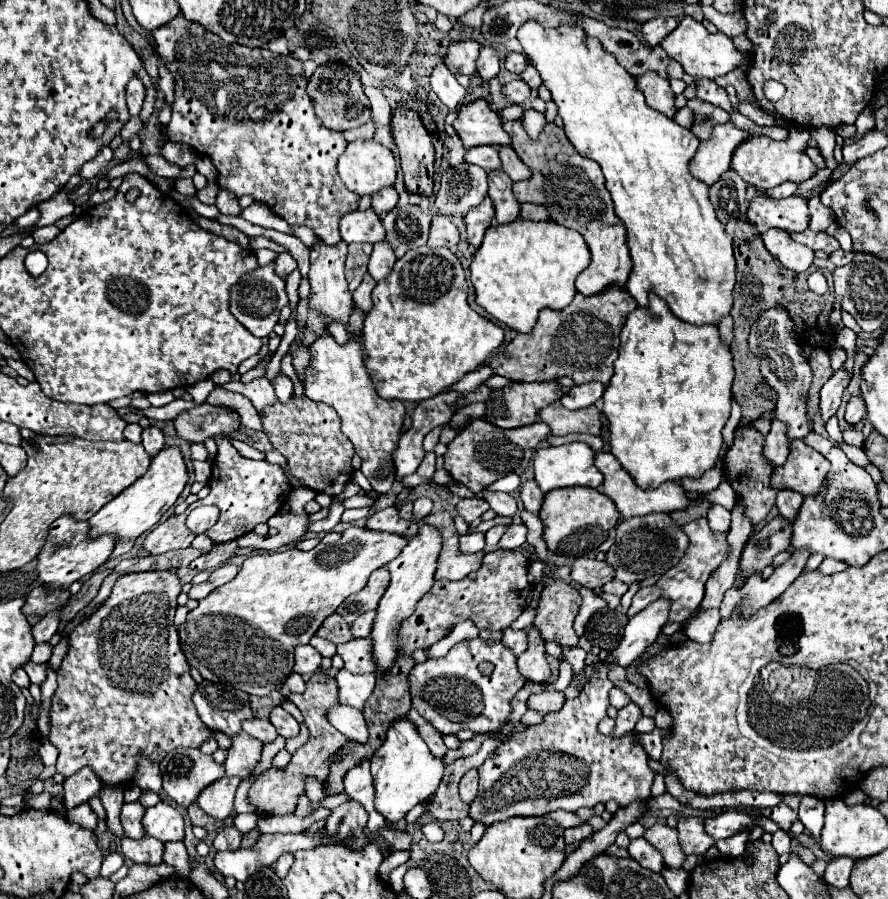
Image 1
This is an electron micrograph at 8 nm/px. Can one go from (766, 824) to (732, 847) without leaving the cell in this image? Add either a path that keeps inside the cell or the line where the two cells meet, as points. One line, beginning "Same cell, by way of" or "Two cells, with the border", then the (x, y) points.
Two cells, with the border (717, 841), (719, 839), (731, 838), (732, 836), (735, 836), (736, 834), (739, 834), (743, 831), (749, 831)

